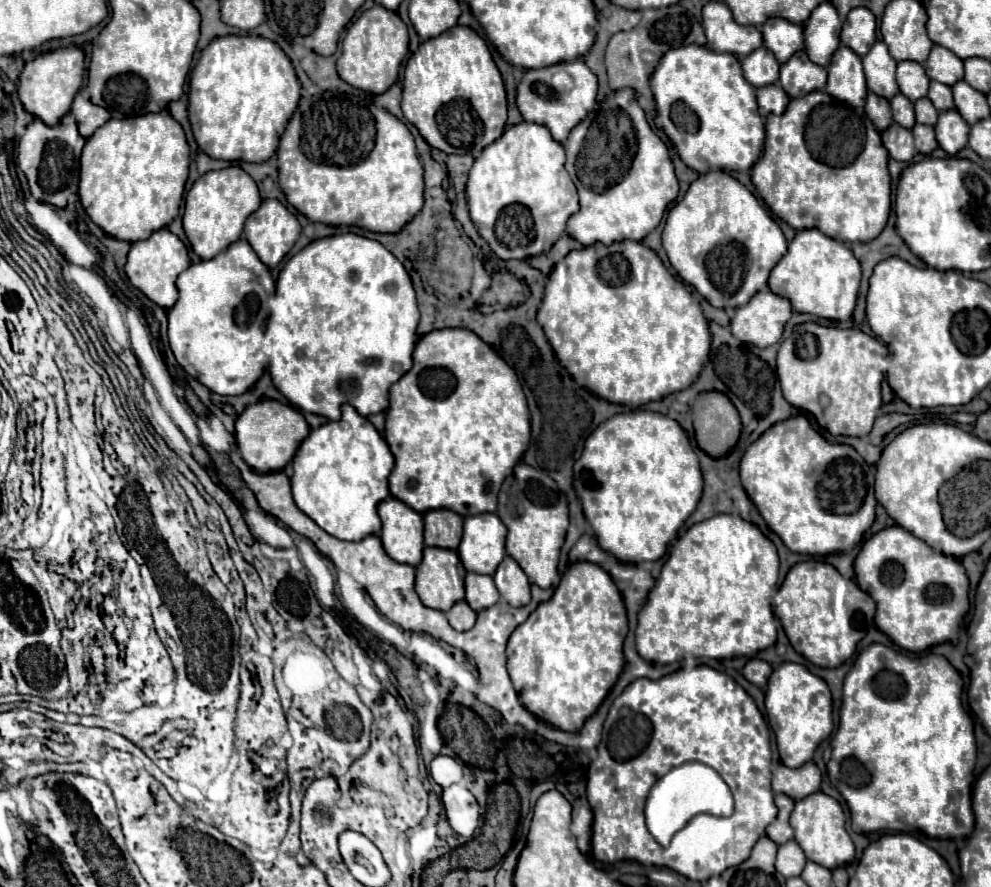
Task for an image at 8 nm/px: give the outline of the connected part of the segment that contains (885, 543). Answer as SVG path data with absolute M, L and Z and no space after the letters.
M890 526L862 544L854 568L858 586L878 604L876 626L894 644L908 652L922 652L934 644L956 642L958 624L970 606L968 576L956 558L938 554L902 526Z

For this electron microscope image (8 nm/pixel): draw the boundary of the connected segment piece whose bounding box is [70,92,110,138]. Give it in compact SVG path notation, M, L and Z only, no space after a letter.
M78 92L74 102L72 102L72 108L70 108L70 114L76 118L78 122L78 132L88 138L94 134L96 128L100 128L108 118L108 110L102 108L102 106L94 106L90 102L90 98L84 94L84 92Z

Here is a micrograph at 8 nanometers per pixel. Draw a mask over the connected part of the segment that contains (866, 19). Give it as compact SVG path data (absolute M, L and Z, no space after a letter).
M852 8L844 28L842 28L842 42L850 46L858 56L864 56L870 46L876 42L876 18L868 8Z

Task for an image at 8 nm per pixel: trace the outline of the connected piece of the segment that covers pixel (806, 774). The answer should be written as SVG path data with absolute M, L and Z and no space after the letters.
M806 762L800 768L778 764L772 770L772 788L774 792L790 796L792 800L802 800L820 790L820 770L814 762Z

